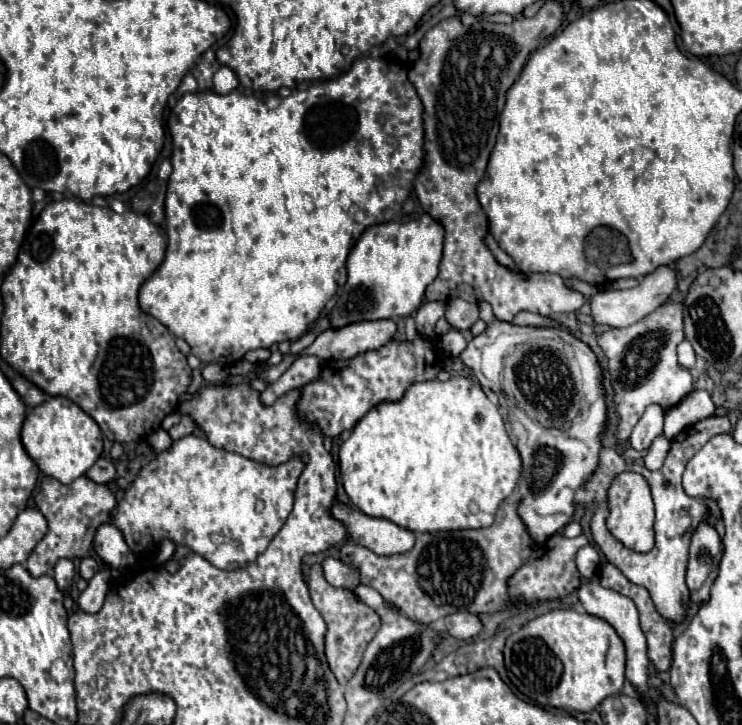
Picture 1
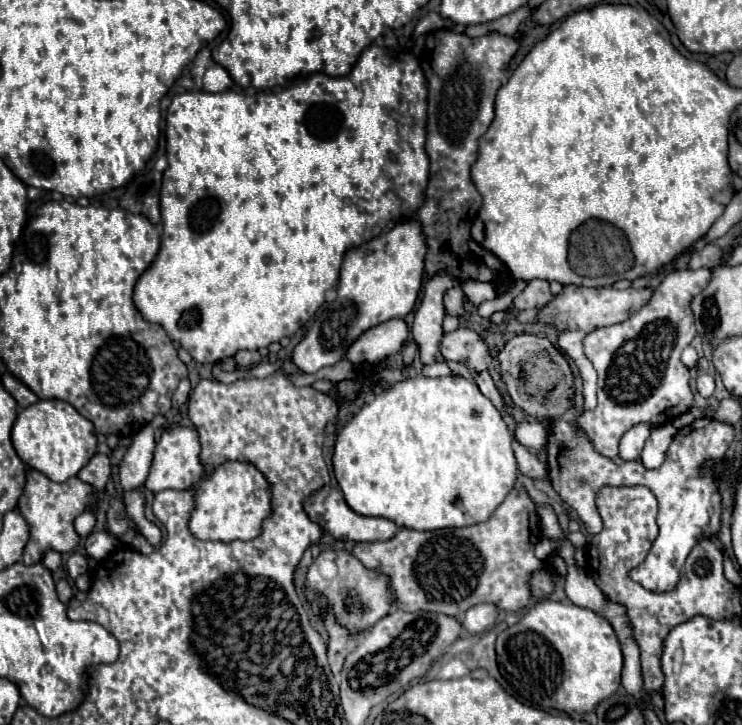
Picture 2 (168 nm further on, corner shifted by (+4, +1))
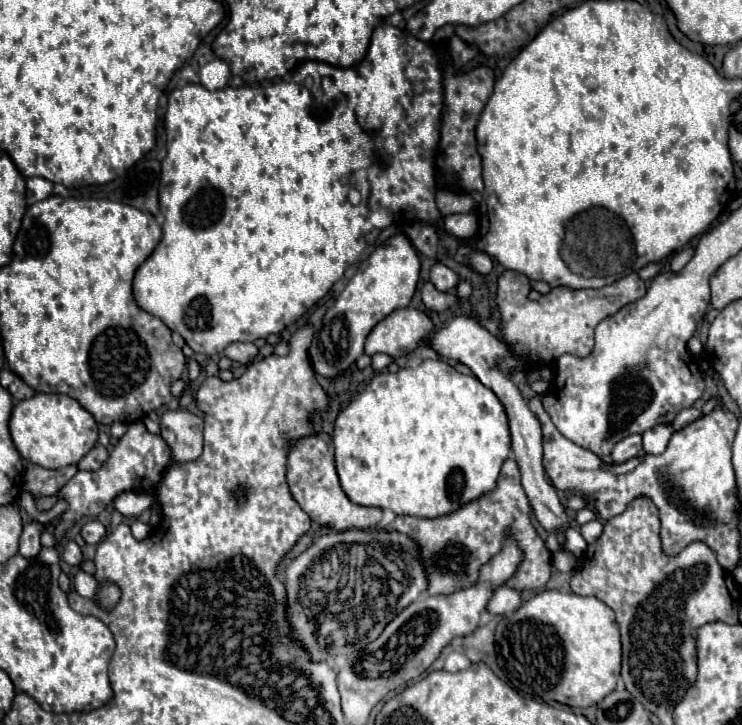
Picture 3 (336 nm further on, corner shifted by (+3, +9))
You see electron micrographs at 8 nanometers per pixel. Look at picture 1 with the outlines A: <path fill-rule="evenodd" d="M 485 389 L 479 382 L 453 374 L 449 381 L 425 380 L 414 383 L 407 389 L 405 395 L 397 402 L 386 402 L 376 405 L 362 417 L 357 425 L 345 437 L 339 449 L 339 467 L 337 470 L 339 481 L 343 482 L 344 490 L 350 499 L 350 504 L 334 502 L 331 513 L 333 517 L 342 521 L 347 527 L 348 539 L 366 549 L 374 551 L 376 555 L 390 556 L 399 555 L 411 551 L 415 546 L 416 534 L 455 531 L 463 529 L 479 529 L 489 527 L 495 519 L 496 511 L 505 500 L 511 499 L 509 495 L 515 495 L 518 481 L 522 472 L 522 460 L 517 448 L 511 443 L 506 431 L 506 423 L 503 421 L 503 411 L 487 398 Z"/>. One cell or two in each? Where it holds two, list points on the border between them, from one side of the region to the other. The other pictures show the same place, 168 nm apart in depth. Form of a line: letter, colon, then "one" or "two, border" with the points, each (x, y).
A: two, border (349, 504), (371, 516), (386, 518), (415, 534)

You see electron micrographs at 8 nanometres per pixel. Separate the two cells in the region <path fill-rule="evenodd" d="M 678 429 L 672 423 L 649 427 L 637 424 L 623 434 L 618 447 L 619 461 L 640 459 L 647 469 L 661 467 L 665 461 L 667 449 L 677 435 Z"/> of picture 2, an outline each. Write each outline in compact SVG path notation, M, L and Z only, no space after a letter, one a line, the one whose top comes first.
M637 424L633 426L628 432L623 434L618 447L619 461L632 461L640 459L645 442L650 435L650 427L648 424Z
M672 423L650 427L649 438L640 454L640 463L647 469L661 467L665 461L667 449L677 432L678 429Z

